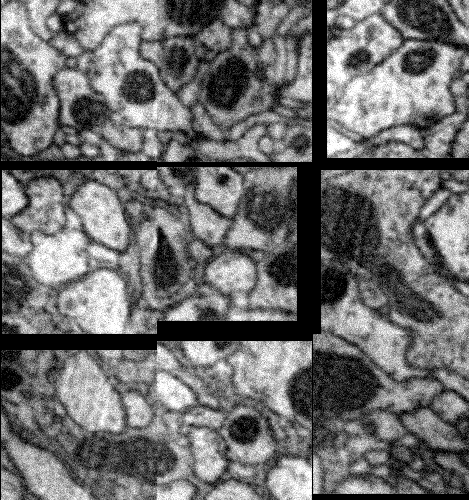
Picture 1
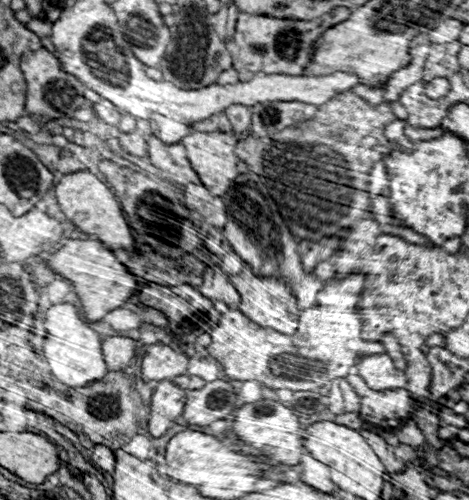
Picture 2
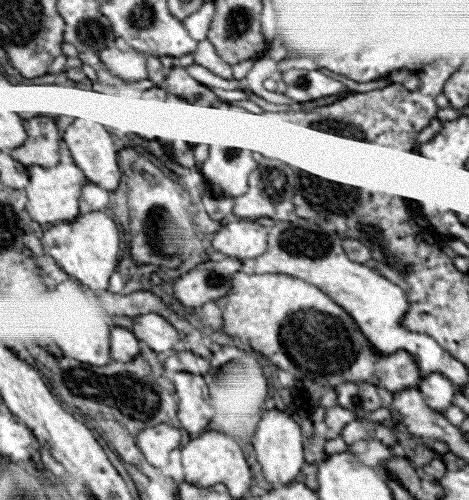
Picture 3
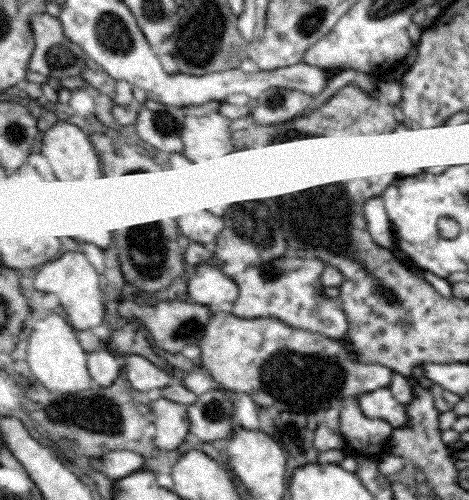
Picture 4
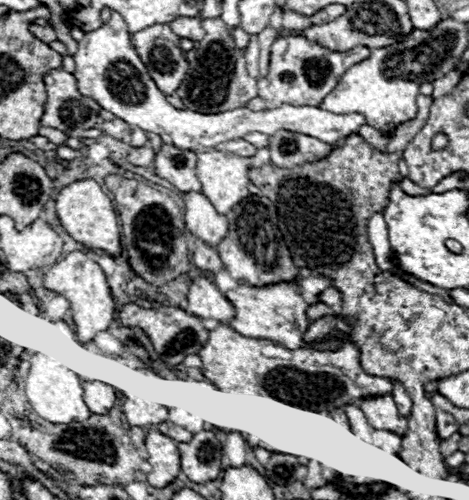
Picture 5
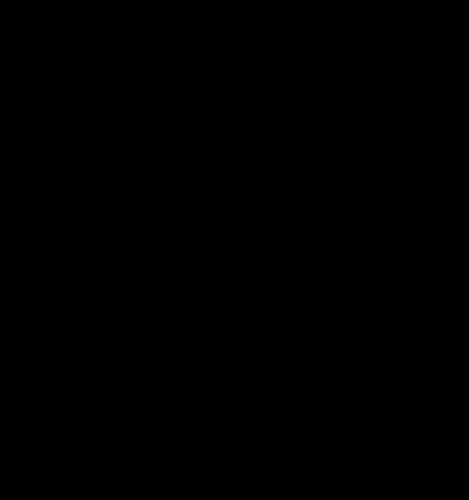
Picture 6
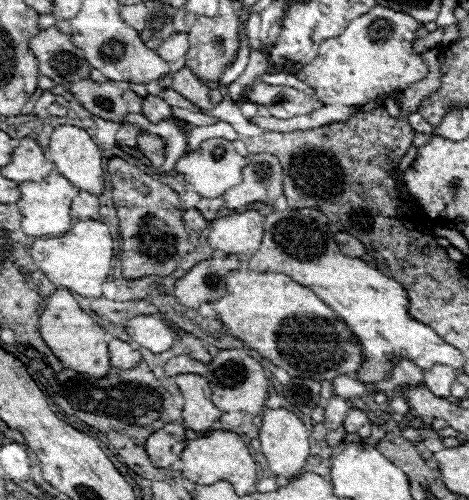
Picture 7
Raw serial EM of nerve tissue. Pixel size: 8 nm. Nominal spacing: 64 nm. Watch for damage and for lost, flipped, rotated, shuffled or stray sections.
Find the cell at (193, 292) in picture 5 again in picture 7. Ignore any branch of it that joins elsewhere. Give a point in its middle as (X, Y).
(239, 234)

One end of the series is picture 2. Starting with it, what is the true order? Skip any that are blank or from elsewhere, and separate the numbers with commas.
2, 5, 4, 1, 3, 7

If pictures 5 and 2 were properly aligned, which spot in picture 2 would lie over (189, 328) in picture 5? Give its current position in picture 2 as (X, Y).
(207, 308)

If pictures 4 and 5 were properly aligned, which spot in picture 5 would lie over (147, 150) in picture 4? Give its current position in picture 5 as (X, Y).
(163, 188)

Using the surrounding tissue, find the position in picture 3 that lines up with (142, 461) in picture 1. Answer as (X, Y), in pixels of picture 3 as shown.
(123, 393)

